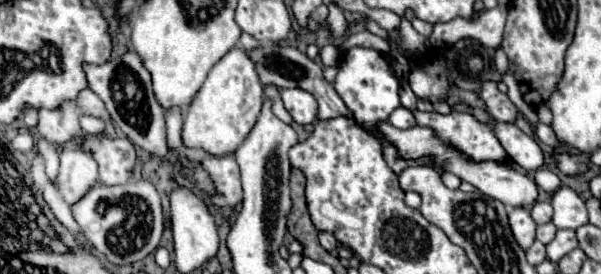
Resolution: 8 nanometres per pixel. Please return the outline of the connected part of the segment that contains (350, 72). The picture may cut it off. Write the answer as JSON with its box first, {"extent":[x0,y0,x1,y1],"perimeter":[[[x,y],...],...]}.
{"extent":[334,46,400,126],"perimeter":[[[354,46],[340,58],[338,74],[334,80],[334,90],[346,102],[346,106],[350,106],[352,116],[362,126],[374,126],[374,122],[388,120],[390,112],[400,106],[398,76],[392,64],[388,62],[388,58],[374,48]]]}

